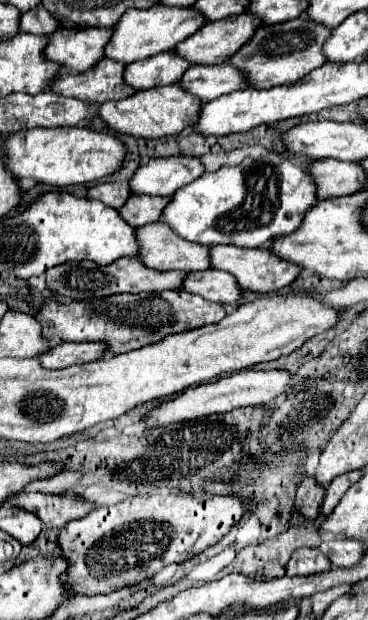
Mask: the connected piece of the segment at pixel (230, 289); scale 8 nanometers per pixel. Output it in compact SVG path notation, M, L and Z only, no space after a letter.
M211 268L185 274L181 282L181 290L199 294L201 298L219 304L235 304L241 296L239 286L235 286L235 278L231 278L231 274Z

